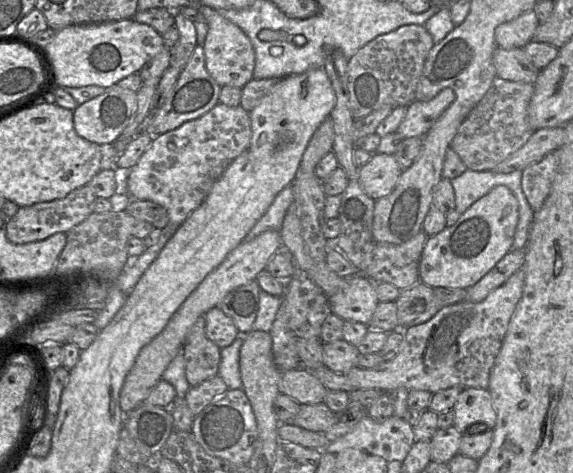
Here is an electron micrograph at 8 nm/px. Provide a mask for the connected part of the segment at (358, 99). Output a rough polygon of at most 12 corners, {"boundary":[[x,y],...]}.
{"boundary":[[424,25],[377,36],[349,60],[355,120],[407,107],[435,45]]}

